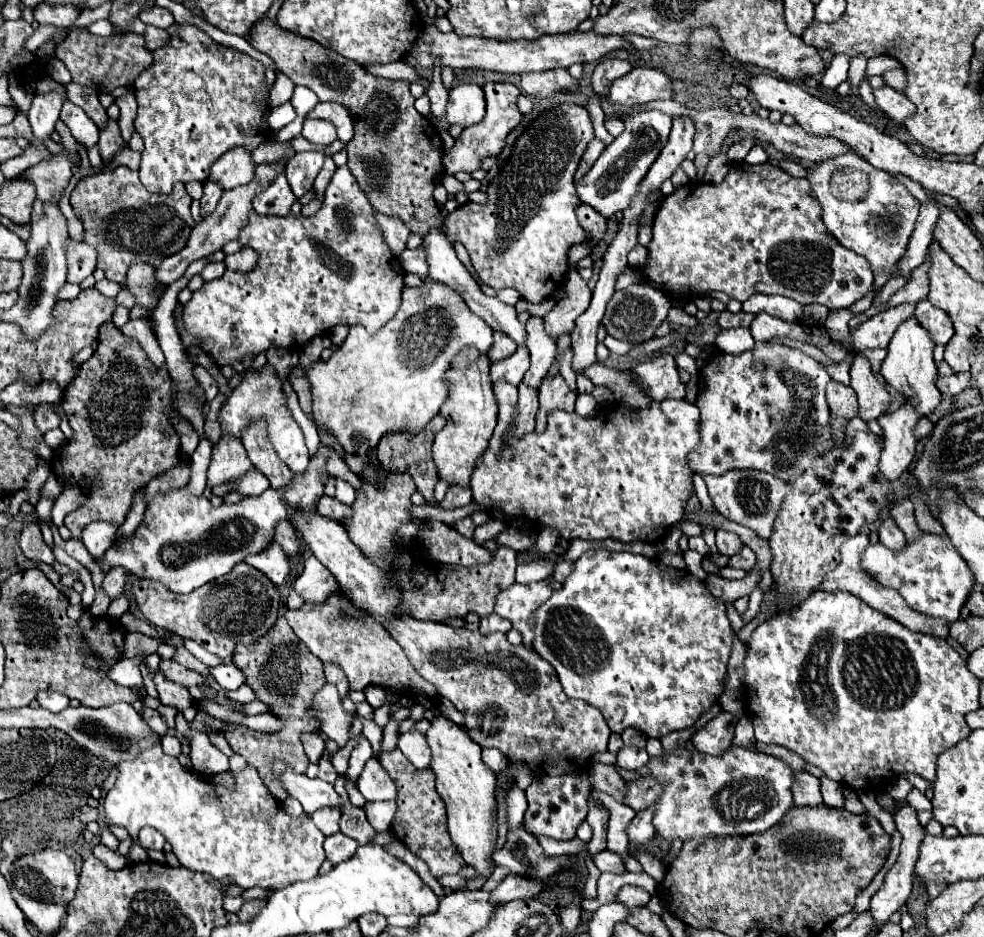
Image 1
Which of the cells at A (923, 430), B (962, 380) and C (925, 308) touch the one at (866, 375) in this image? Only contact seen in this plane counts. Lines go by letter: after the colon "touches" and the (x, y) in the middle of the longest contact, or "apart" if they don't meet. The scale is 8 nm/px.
A: apart
B: apart
C: apart

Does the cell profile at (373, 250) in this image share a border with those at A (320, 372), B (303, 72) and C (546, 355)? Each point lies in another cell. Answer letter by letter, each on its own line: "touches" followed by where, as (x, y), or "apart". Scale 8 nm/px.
A: touches (385, 322)
B: touches (360, 187)
C: apart

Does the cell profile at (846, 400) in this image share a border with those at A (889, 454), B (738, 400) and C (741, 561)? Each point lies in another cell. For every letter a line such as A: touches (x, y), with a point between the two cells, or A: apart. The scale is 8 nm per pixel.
A: apart
B: touches (826, 397)
C: apart

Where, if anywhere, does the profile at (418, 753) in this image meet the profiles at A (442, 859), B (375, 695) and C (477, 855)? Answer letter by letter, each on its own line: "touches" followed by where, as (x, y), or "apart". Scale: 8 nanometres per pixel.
A: touches (409, 760)
B: apart
C: touches (428, 748)

